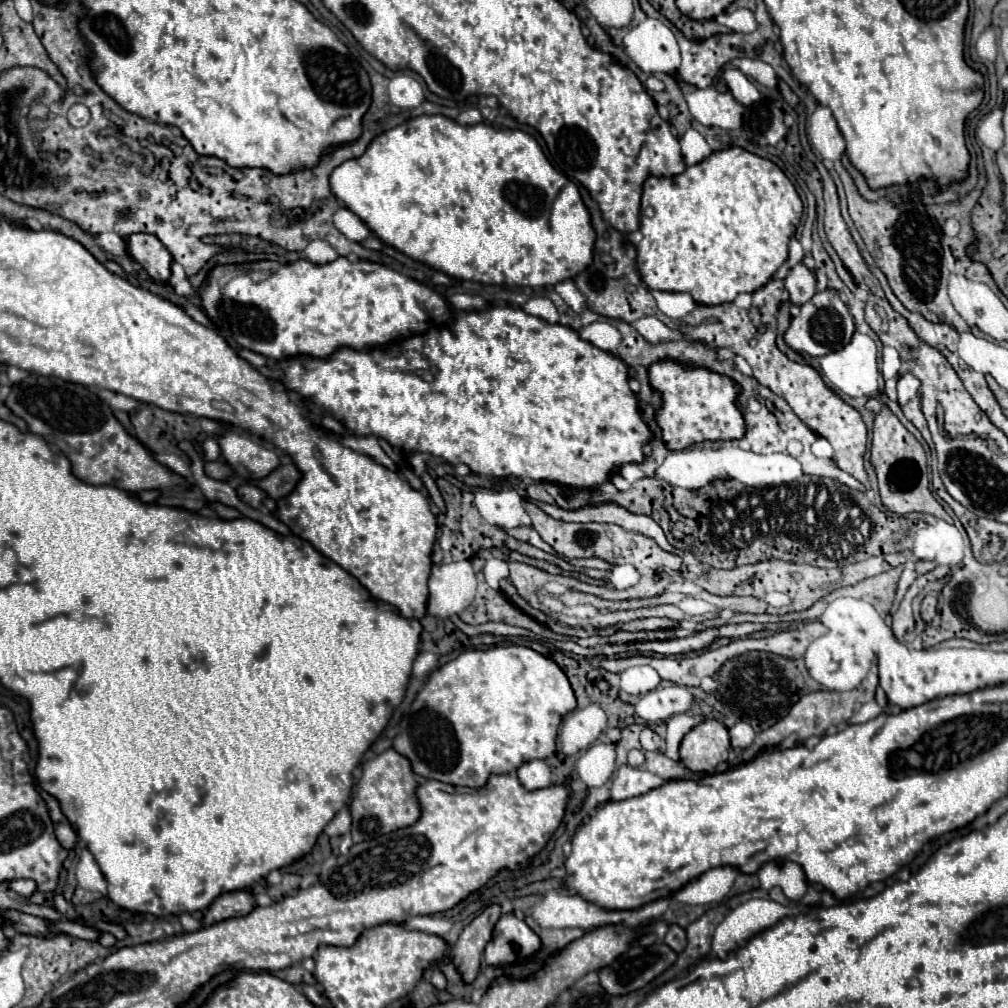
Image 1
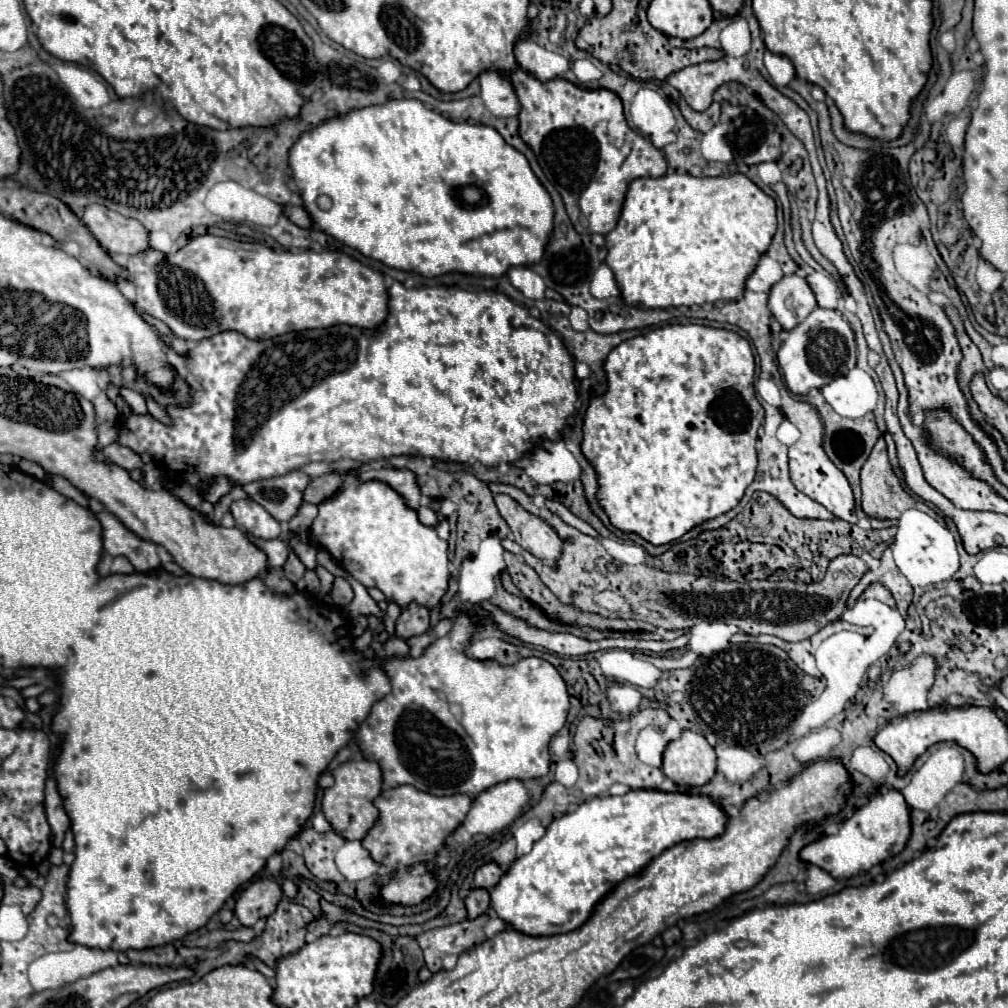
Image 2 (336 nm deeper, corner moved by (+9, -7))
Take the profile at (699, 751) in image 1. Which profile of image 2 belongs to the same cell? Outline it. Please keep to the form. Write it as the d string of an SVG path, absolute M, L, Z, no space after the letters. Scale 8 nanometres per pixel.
M685 730L679 740L667 744L661 770L677 786L703 786L717 772L715 750L705 736Z

